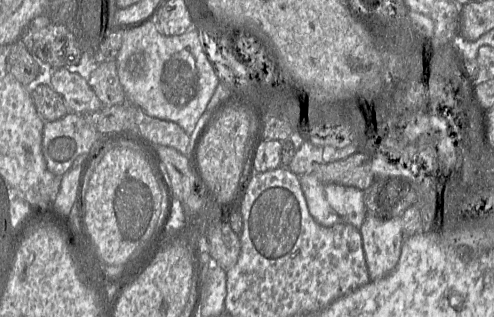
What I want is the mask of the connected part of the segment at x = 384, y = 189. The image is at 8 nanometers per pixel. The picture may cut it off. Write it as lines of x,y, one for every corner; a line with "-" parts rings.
403,178
376,179
364,192
364,204
367,214
381,219
401,217
405,210
418,200
417,191
412,184

